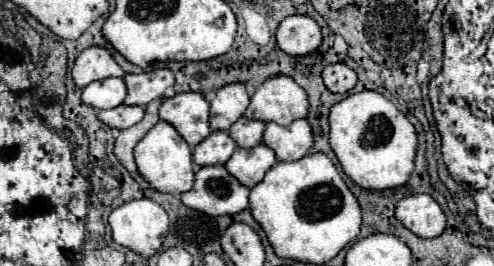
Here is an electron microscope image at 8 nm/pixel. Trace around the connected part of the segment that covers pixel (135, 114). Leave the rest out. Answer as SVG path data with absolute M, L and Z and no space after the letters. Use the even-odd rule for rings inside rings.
M118 105L114 109L98 111L96 113L102 123L106 123L110 129L128 129L136 125L144 117L144 107L130 107L130 105Z

